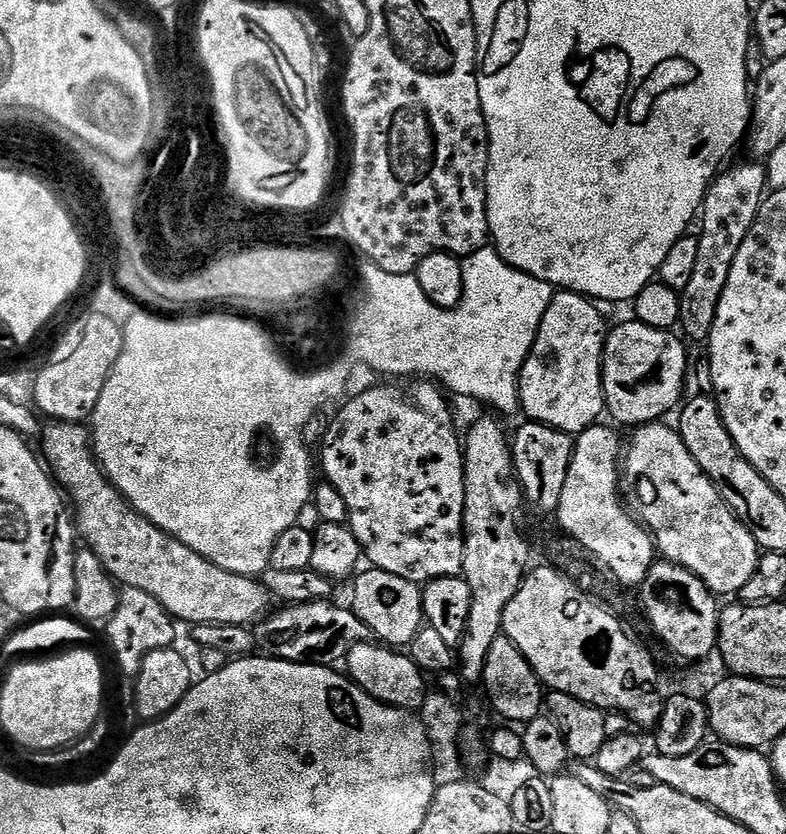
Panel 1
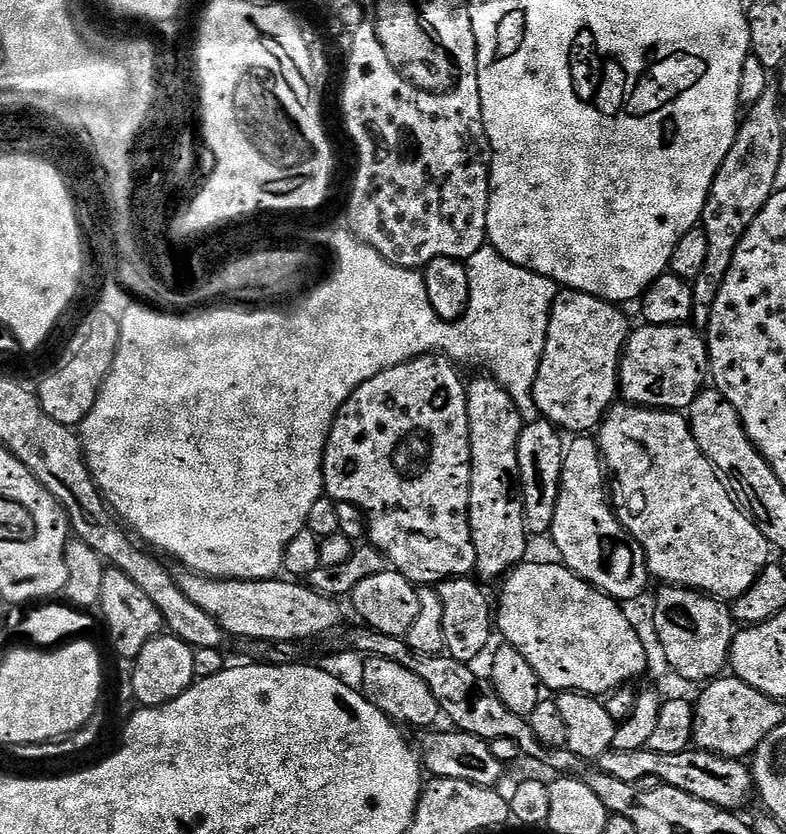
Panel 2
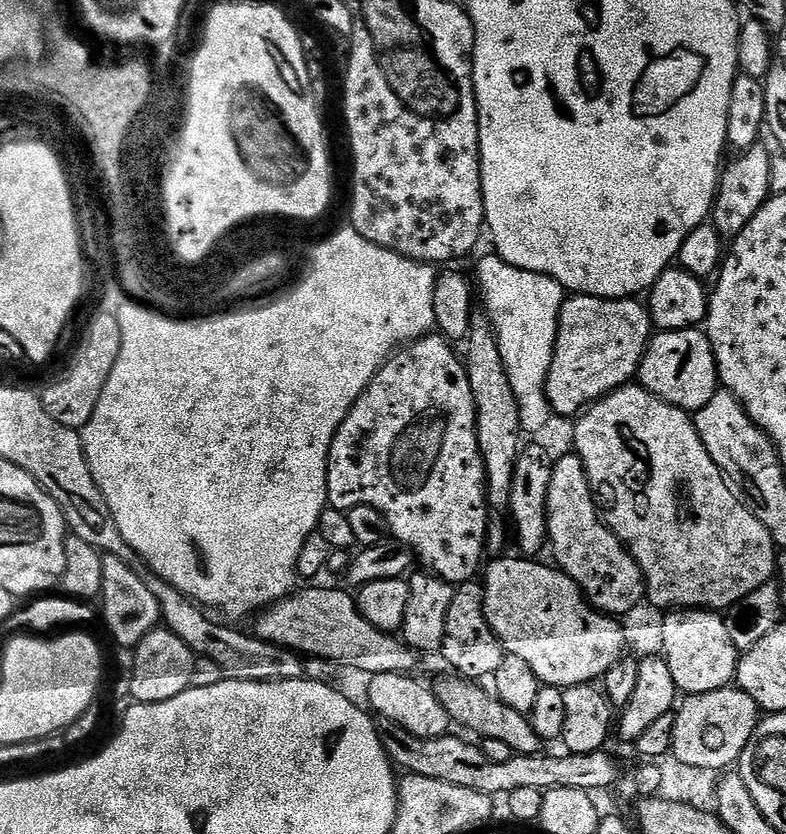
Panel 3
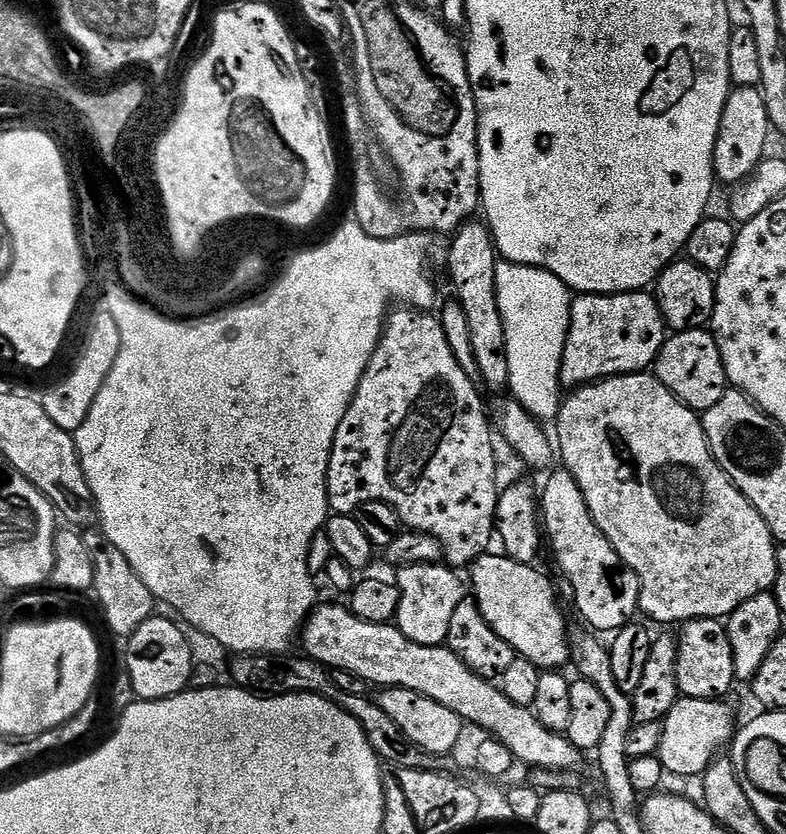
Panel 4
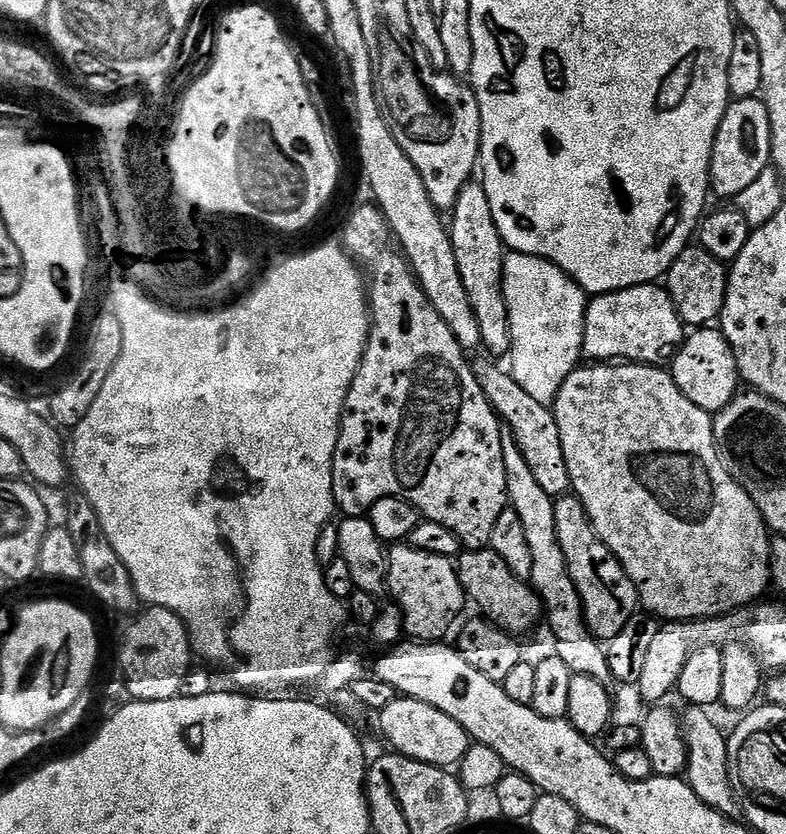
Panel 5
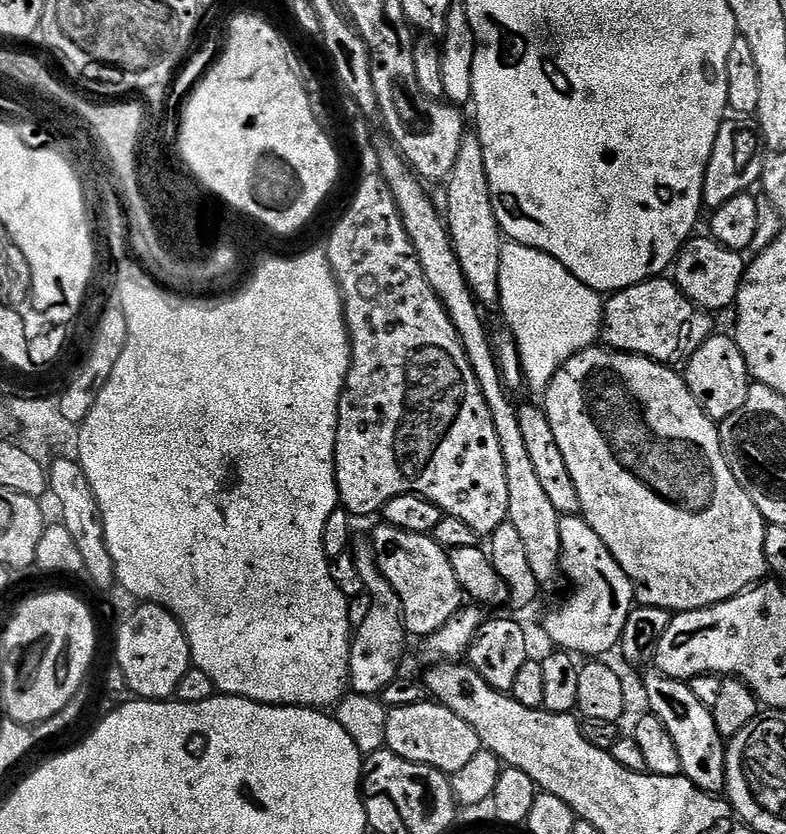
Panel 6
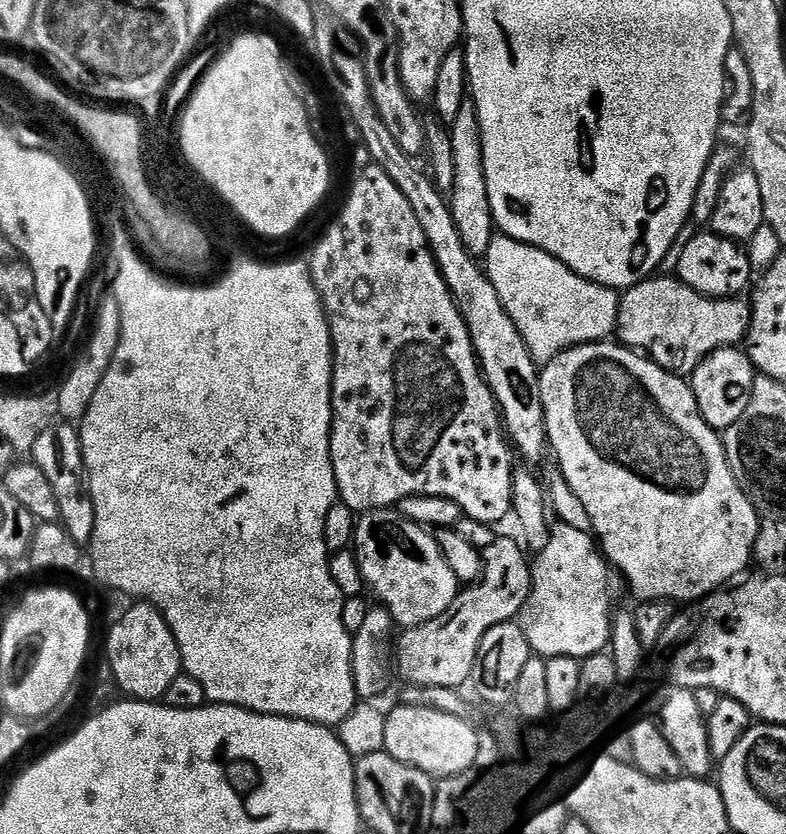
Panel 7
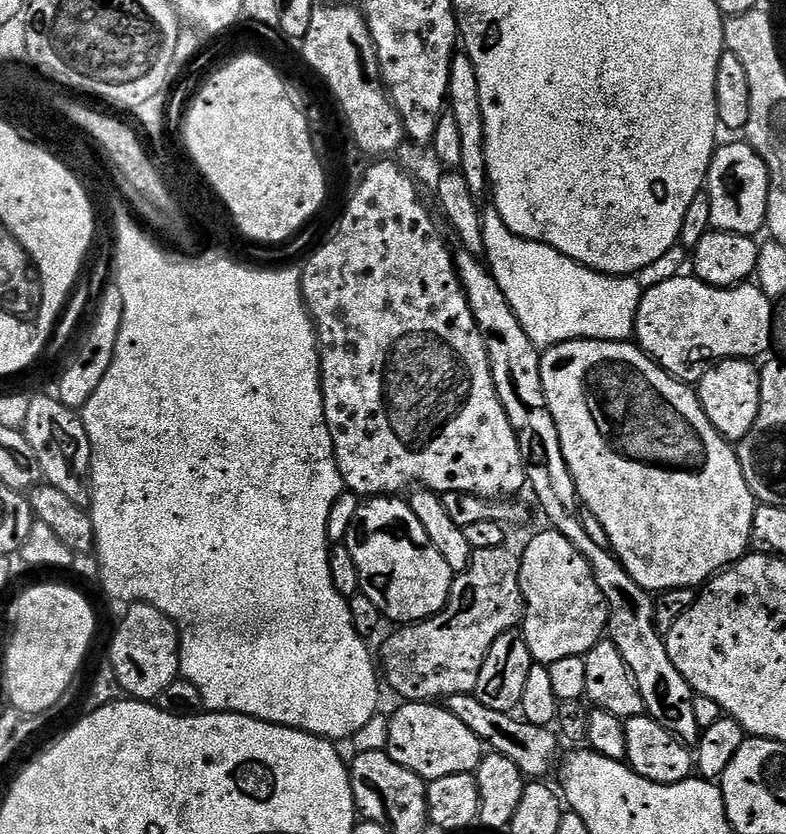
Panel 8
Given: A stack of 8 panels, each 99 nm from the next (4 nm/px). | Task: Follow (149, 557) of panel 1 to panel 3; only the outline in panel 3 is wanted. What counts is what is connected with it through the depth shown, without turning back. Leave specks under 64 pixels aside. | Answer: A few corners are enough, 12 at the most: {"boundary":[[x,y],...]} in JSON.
{"boundary":[[304,586],[255,635],[373,674],[417,653],[362,618],[351,591]]}

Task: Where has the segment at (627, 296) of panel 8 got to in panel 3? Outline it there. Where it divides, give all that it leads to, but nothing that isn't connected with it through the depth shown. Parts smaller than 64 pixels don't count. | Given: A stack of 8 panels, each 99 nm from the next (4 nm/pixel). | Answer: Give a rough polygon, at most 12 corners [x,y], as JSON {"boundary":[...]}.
{"boundary":[[481,258],[483,311],[496,331],[521,429],[554,420],[546,378],[566,290]]}

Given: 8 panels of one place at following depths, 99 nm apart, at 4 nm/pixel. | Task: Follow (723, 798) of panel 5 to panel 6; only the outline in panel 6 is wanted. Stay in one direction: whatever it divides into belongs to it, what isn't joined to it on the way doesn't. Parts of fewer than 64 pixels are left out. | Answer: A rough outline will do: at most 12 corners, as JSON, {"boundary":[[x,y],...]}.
{"boundary":[[644,680],[647,711],[701,792],[726,788],[726,740],[683,680]]}

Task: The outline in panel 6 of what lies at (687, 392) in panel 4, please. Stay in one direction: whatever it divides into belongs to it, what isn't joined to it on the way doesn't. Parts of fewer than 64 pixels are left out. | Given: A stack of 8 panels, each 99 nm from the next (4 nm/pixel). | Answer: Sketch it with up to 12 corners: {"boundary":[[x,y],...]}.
{"boundary":[[731,335],[709,336],[682,375],[711,420],[746,402],[746,358]]}

